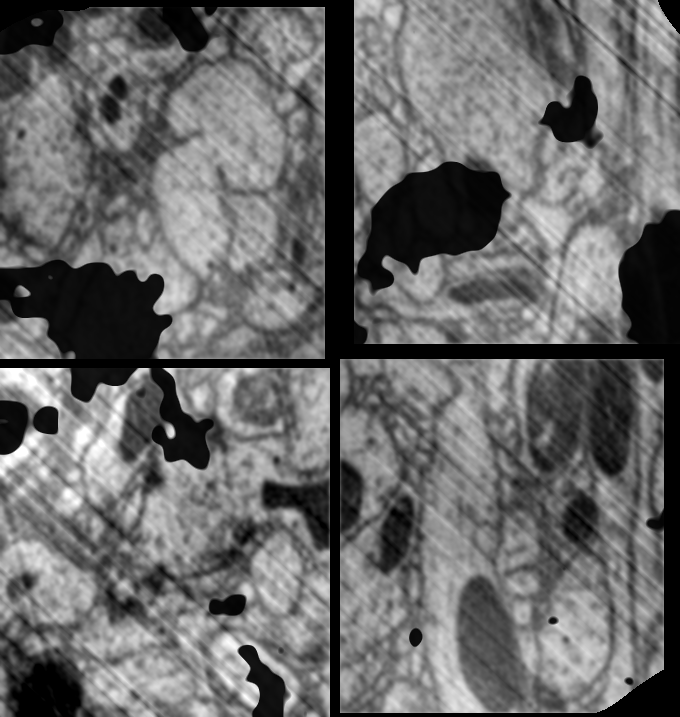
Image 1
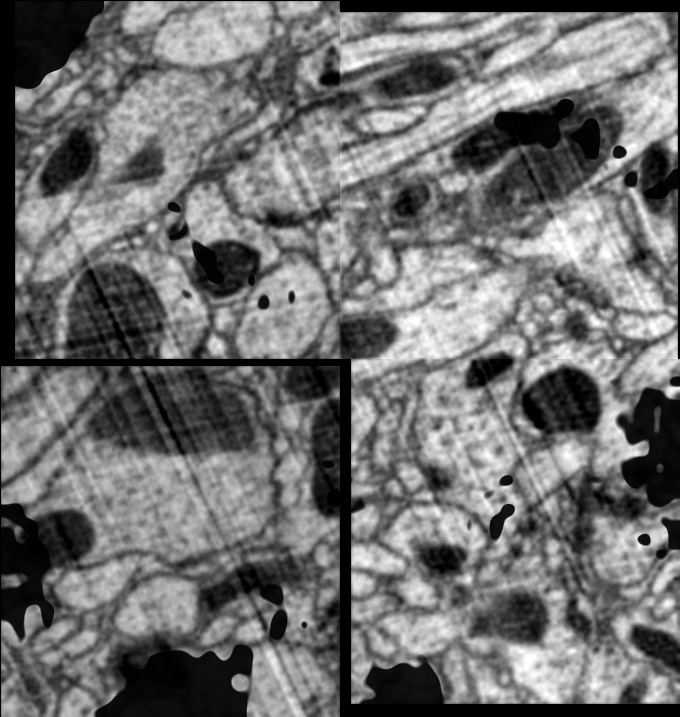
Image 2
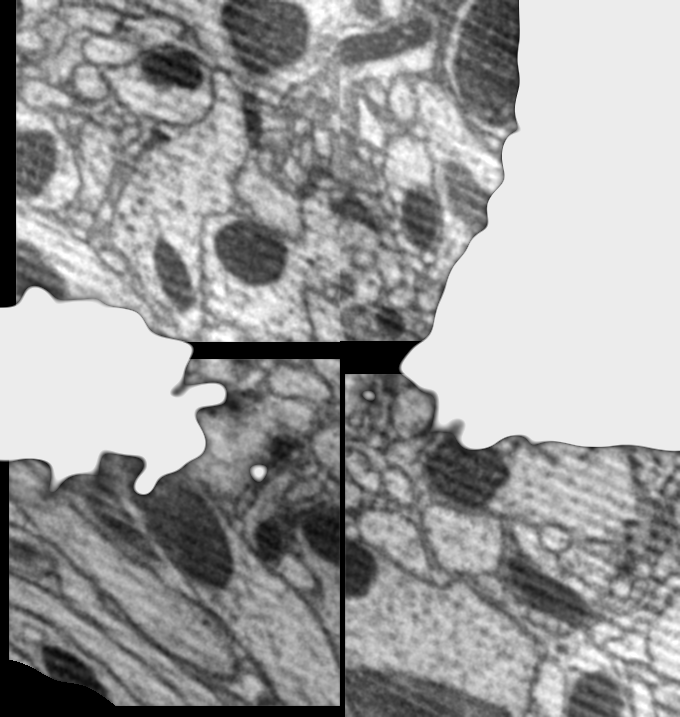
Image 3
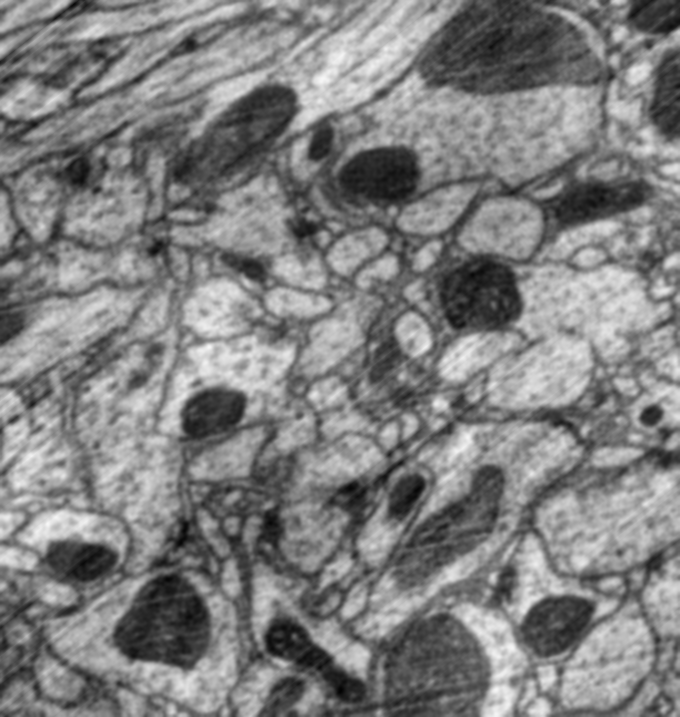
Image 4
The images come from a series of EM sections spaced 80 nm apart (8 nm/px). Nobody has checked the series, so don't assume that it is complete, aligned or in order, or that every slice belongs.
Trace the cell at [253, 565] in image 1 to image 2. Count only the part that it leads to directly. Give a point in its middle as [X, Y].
[538, 474]

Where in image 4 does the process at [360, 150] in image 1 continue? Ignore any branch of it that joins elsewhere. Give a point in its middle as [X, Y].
[508, 226]

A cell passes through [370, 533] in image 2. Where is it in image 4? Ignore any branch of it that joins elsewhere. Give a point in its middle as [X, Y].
[2, 525]

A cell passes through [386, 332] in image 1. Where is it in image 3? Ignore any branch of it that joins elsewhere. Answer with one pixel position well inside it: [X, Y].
[286, 380]

